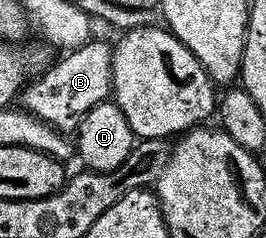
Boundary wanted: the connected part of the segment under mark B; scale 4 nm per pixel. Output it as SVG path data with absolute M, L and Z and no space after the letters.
M90 40L77 50L60 55L62 58L52 63L44 71L42 78L33 86L26 85L19 95L19 102L39 120L62 132L76 131L77 126L95 108L95 104L106 101L110 97L113 78L111 77L111 60L113 52L110 43Z

